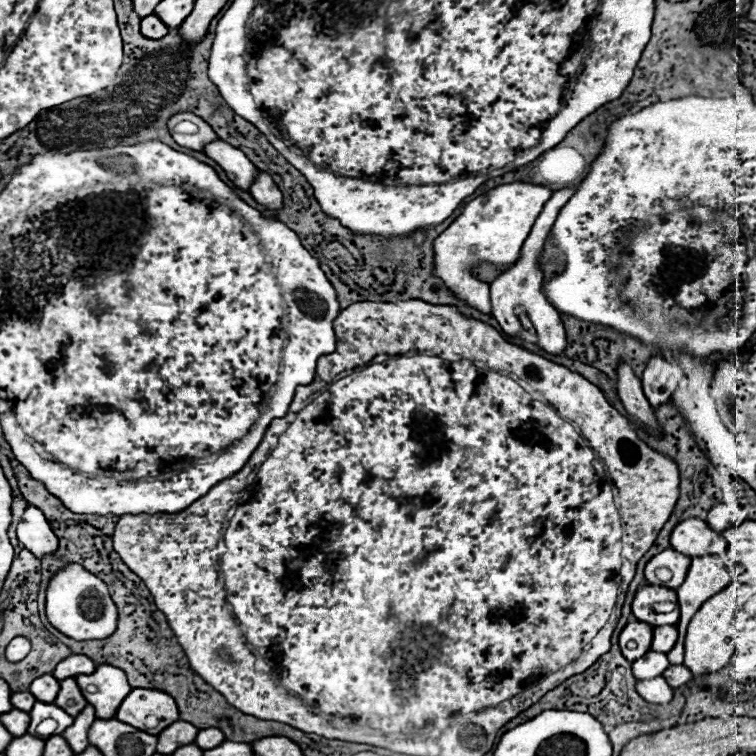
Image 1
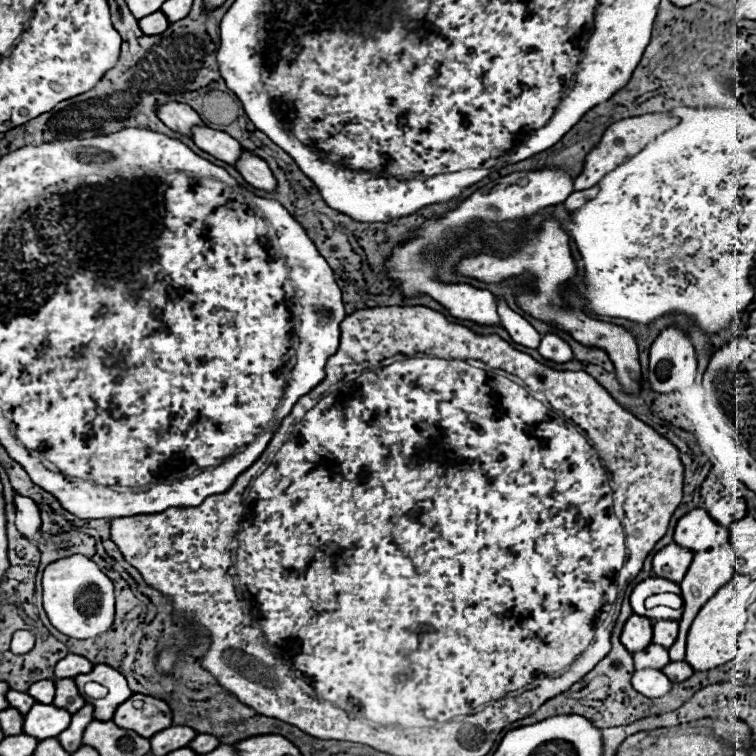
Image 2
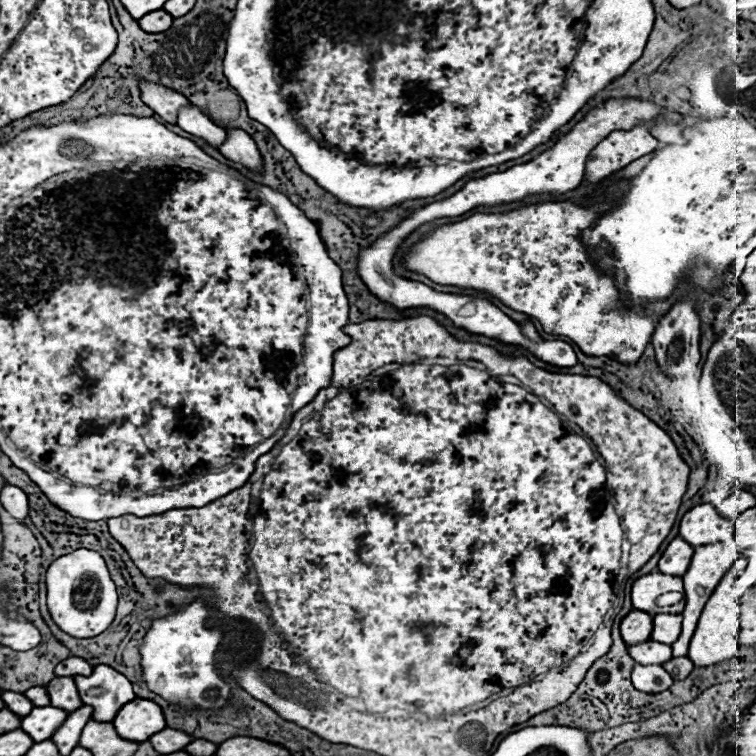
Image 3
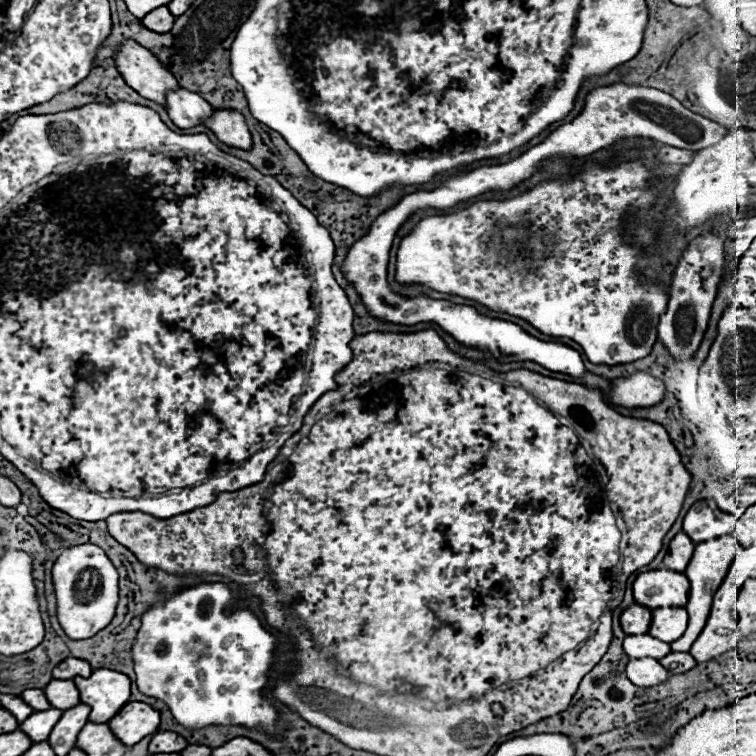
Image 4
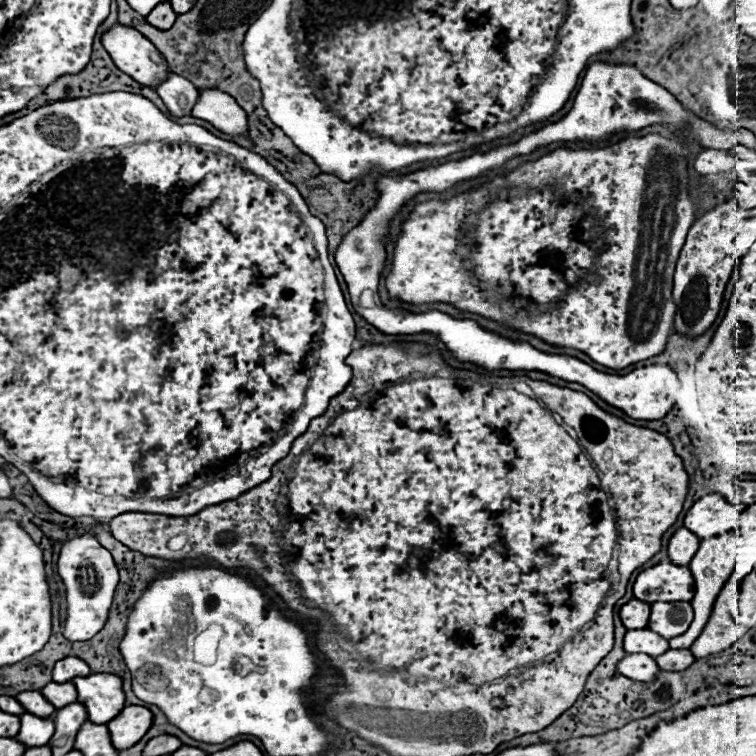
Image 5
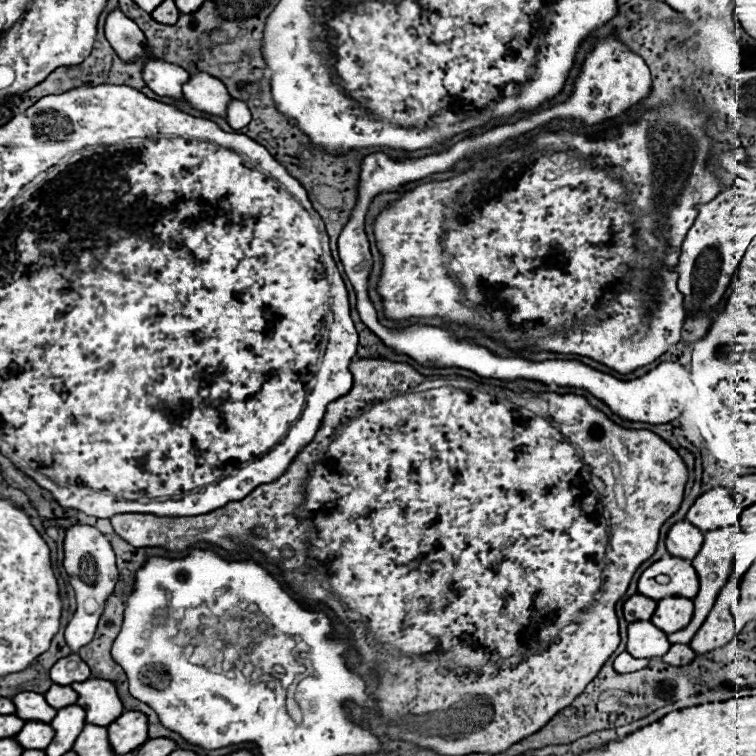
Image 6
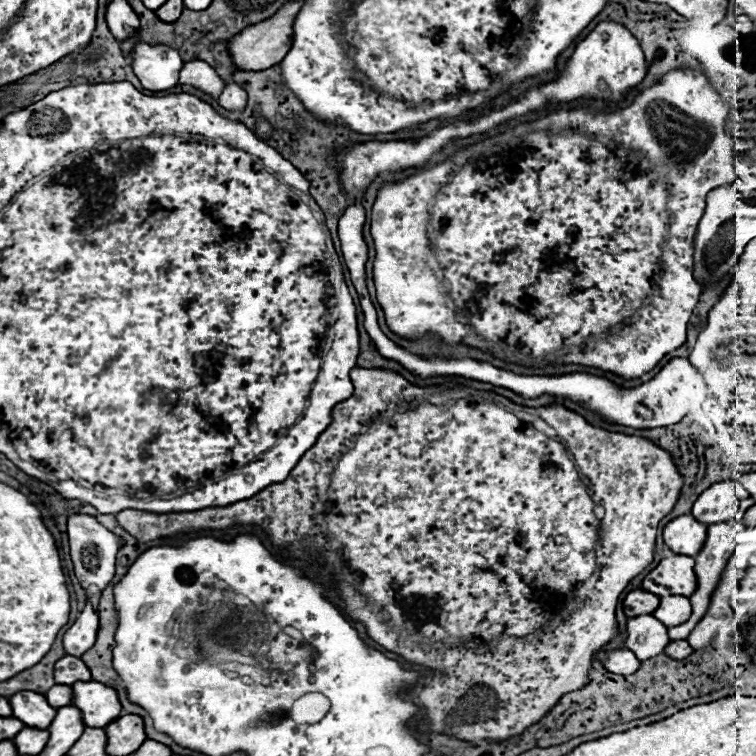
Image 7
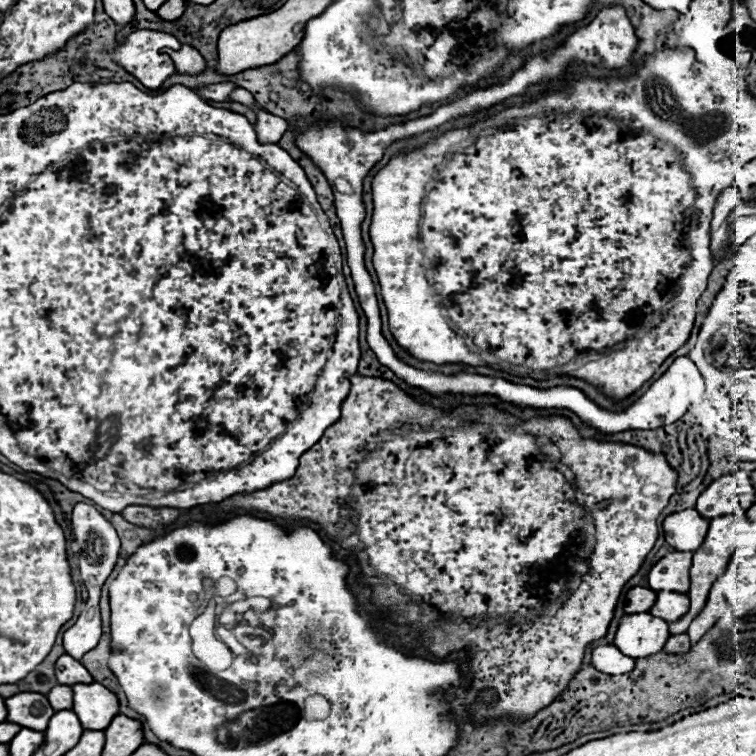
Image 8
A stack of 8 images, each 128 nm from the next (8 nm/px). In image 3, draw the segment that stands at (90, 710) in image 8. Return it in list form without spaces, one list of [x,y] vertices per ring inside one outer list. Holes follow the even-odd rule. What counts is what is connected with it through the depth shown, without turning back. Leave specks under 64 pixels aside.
[[[94,666],[94,672],[90,676],[74,676],[74,682],[78,686],[82,702],[93,708],[92,719],[98,722],[112,722],[116,712],[124,704],[134,700],[130,680],[110,666]],[[92,686],[104,688],[104,694],[88,696],[86,692]]]

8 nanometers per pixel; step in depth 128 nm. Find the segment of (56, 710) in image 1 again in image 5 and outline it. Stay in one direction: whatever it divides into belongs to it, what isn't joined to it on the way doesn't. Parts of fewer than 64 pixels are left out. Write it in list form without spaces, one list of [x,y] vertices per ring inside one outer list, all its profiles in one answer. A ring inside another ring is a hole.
[[[22,714],[20,716],[20,732],[16,738],[24,742],[28,748],[34,746],[46,746],[54,734],[54,716],[38,718],[34,714]]]

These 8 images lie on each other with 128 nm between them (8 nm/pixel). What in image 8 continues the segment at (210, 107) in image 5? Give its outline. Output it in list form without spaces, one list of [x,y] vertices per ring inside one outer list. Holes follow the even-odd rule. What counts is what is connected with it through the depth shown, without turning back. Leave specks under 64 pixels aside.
[[[182,46],[178,52],[170,50],[168,52],[172,62],[176,64],[176,70],[180,74],[190,74],[190,76],[198,76],[202,74],[208,66],[206,66],[206,60],[200,56],[200,52],[192,46]]]

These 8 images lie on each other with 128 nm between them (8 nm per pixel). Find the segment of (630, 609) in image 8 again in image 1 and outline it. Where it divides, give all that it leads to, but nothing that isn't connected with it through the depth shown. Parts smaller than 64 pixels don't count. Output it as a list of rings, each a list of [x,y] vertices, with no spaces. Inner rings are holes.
[[[630,616],[626,628],[620,632],[620,650],[626,660],[638,660],[650,650],[652,642],[652,626],[638,622],[634,616]]]

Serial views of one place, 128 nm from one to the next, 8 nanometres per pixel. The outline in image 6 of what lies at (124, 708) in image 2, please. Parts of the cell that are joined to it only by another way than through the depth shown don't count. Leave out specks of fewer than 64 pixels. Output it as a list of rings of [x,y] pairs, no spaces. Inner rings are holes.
[[[128,710],[108,726],[108,738],[116,754],[126,754],[148,740],[148,718],[138,710]]]

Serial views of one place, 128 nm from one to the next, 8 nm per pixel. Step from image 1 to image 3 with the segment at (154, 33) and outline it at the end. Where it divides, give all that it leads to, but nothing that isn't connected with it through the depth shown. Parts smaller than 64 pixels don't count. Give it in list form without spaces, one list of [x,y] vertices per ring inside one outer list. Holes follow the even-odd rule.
[[[156,10],[156,12],[150,12],[150,14],[142,16],[138,20],[138,24],[146,32],[164,32],[164,30],[170,28],[172,16],[168,12],[164,12],[164,10]]]

